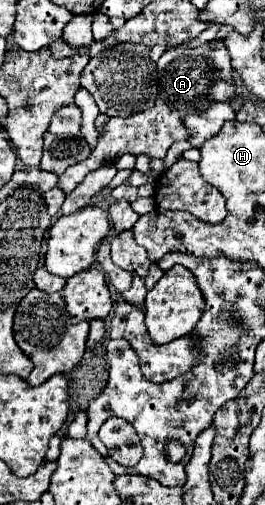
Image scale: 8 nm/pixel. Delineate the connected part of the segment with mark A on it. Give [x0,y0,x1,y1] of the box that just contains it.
[57,41,235,195]

